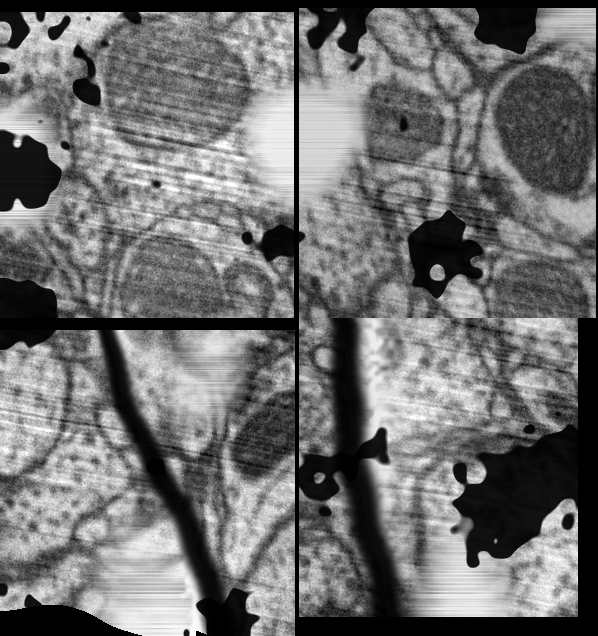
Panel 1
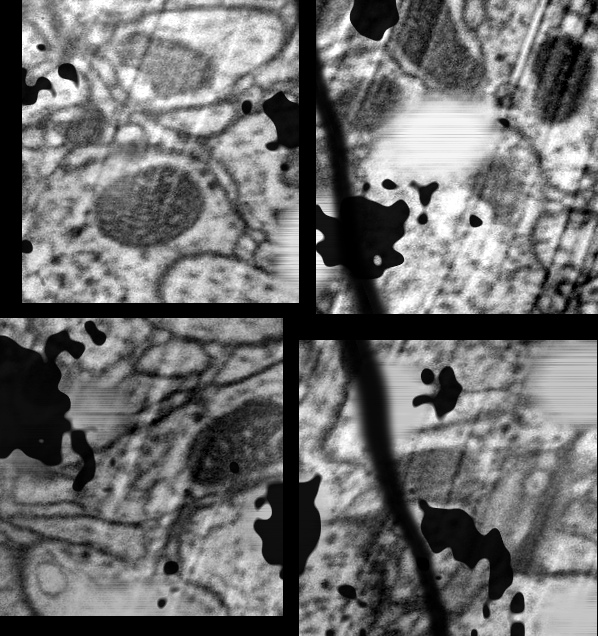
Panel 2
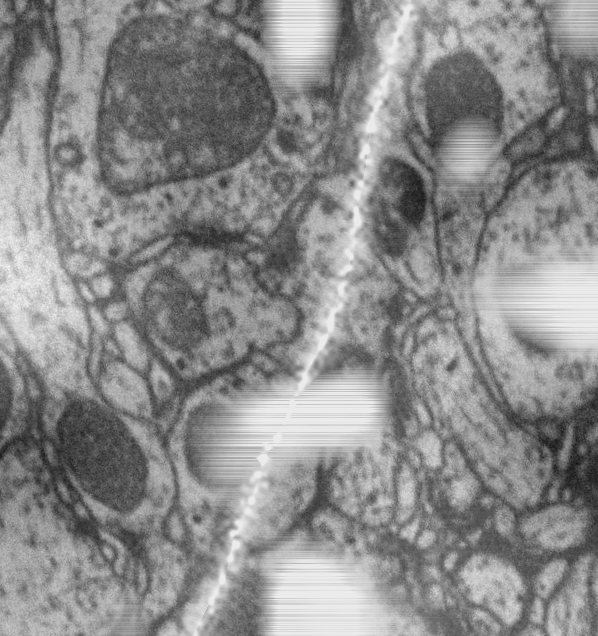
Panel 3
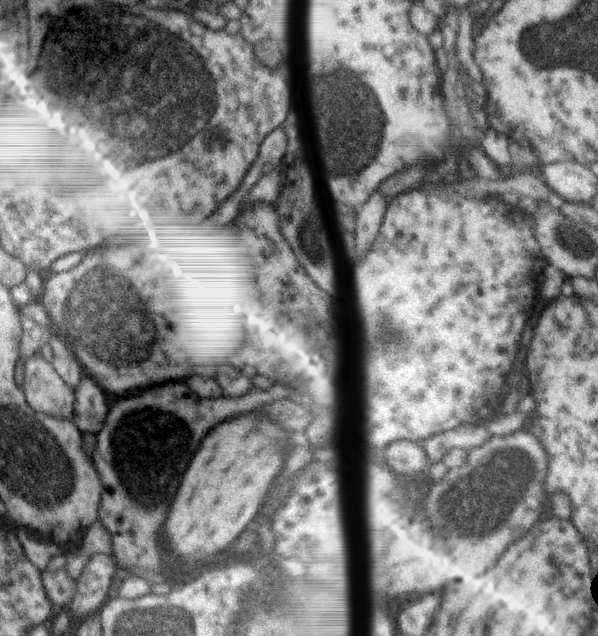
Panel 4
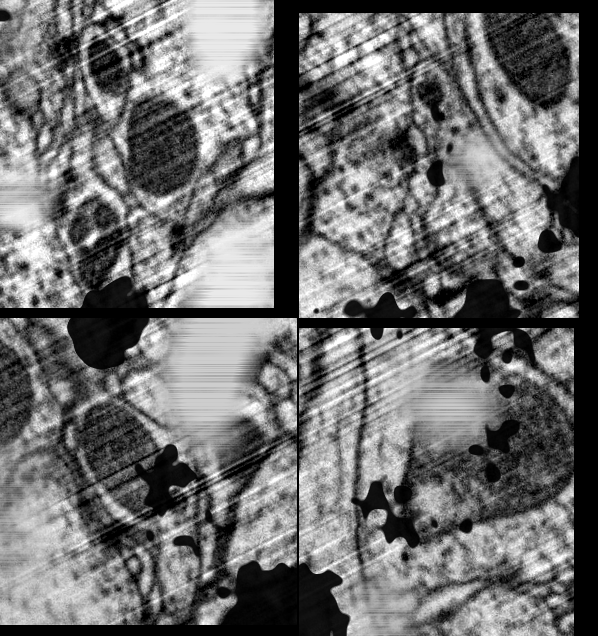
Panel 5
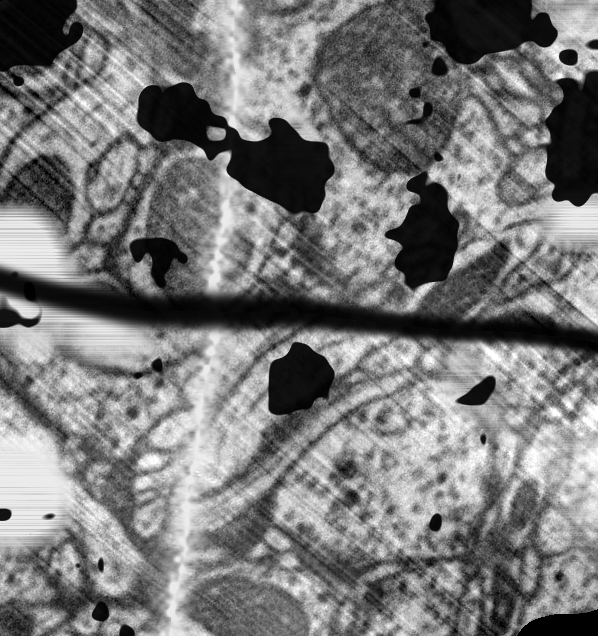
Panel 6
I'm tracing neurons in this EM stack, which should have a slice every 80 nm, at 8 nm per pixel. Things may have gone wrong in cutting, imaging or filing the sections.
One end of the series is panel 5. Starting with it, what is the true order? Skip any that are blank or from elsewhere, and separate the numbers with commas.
5, 3, 4, 6, 1, 2

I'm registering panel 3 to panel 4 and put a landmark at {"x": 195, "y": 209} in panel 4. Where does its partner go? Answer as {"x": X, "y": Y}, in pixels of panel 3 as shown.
{"x": 270, "y": 217}

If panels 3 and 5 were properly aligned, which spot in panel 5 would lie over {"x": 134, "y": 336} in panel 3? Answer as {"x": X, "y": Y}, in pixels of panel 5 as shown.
{"x": 158, "y": 338}

